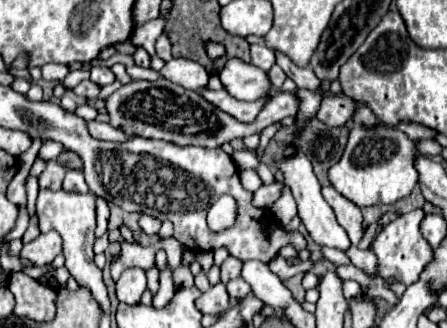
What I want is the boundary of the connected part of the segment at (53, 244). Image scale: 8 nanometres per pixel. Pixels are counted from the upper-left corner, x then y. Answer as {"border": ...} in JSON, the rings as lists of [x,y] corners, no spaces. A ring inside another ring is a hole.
{"border":[[[50,230],[48,234],[40,234],[36,240],[26,244],[20,256],[28,258],[34,266],[44,266],[44,264],[50,264],[60,252],[62,252],[60,234],[56,230]]]}

